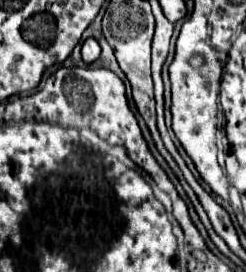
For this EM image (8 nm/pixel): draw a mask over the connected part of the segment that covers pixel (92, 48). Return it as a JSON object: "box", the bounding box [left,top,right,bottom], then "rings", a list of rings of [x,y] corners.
{"box":[81,38,101,64],"rings":[[[87,38],[87,40],[83,42],[83,48],[81,48],[83,62],[85,62],[85,64],[91,64],[91,62],[95,62],[95,60],[99,58],[99,54],[101,54],[101,46],[97,44],[97,40],[95,40],[95,38]]]}

